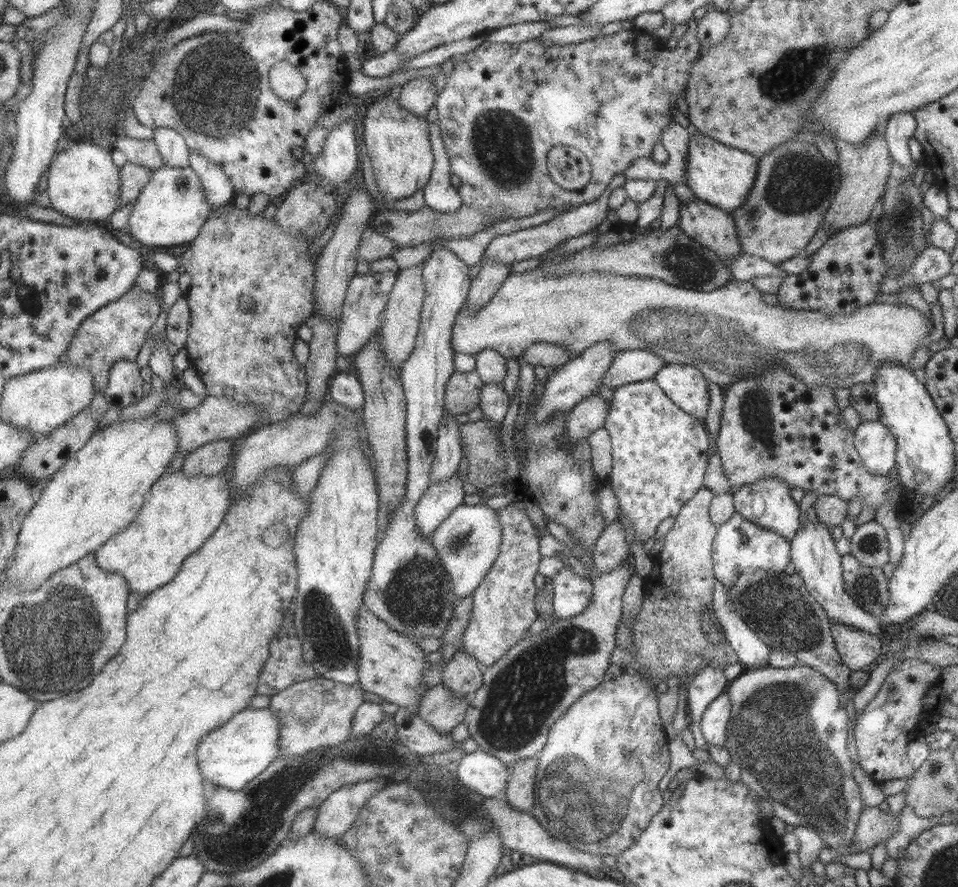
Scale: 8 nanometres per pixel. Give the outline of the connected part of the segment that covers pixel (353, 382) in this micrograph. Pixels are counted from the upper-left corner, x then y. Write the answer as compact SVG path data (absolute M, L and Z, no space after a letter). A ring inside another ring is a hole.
M338 372L330 382L330 399L361 410L366 404L362 382L356 372Z

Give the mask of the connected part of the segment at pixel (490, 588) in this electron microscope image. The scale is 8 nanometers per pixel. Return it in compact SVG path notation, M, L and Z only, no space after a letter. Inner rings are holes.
M506 505L496 510L502 524L502 544L498 558L477 591L474 592L474 605L471 622L464 632L463 648L481 664L491 666L497 663L507 651L517 644L527 632L529 624L537 618L538 608L535 596L538 590L533 586L533 576L537 574L539 559L538 539L526 513L516 507Z

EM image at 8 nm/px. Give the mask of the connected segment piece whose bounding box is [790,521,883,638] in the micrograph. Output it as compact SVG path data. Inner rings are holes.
M806 521L800 526L795 536L790 540L790 561L794 564L794 572L801 577L807 592L817 601L826 617L832 622L845 624L851 628L862 630L867 634L883 637L877 618L864 612L855 600L844 589L842 581L841 557L835 550L834 540L831 538L830 527L822 522Z

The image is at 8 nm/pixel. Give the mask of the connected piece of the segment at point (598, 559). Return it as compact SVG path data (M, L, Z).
M615 520L604 526L591 548L593 568L607 572L629 556L623 530L624 528Z

